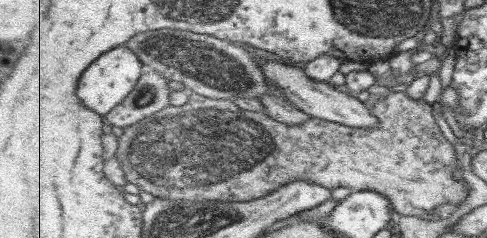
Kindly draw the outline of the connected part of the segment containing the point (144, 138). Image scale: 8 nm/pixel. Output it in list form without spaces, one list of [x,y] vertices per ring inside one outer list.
[[[406,91],[387,92],[385,100],[378,100],[371,106],[373,114],[381,116],[381,128],[352,128],[317,117],[303,125],[287,125],[265,112],[243,110],[231,99],[214,100],[192,93],[187,105],[169,106],[125,129],[118,138],[115,156],[127,182],[165,200],[249,202],[267,196],[293,180],[305,180],[331,190],[344,186],[352,192],[381,192],[402,216],[422,217],[446,202],[459,208],[465,199],[469,199],[471,188],[464,177],[463,180],[453,178],[453,172],[459,168],[456,148],[441,132],[433,105],[412,100],[408,94]]]

